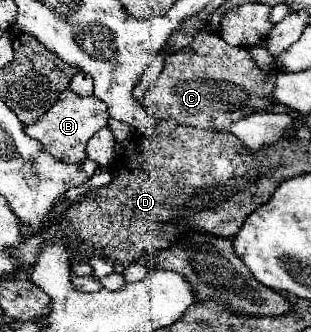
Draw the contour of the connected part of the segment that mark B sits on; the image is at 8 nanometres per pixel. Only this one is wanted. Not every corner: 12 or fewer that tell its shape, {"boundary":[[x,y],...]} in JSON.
{"boundary":[[64,90],[30,138],[58,160],[86,158],[86,142],[108,124],[94,94]]}

